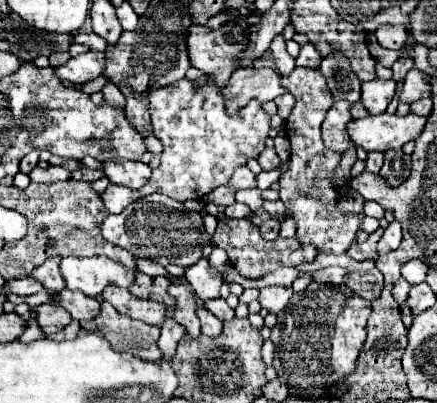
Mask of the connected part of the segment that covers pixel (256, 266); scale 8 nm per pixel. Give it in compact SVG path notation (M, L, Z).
M249 218L219 222L219 226L213 234L213 244L223 248L229 254L231 264L245 278L259 278L259 276L265 276L265 274L281 268L281 266L299 266L299 264L311 262L317 254L313 246L303 246L295 238L277 238L273 242L263 240L259 234L259 228Z

